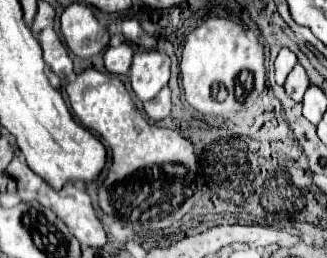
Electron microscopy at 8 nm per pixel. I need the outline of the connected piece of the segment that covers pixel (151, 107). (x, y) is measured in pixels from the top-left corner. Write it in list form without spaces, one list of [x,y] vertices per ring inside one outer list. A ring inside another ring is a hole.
[[[163,87],[159,91],[159,95],[147,103],[143,103],[145,107],[145,113],[149,119],[153,121],[159,121],[159,119],[165,119],[171,111],[171,89],[169,87]]]

